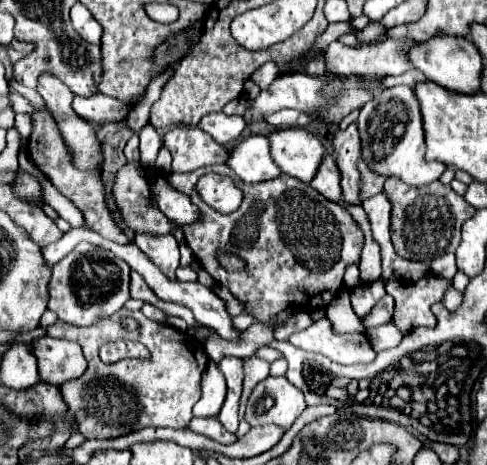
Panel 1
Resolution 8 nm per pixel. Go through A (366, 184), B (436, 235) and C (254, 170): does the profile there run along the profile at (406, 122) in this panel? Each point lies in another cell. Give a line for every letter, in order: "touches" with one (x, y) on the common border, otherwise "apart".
A: touches (370, 169)
B: touches (410, 184)
C: apart

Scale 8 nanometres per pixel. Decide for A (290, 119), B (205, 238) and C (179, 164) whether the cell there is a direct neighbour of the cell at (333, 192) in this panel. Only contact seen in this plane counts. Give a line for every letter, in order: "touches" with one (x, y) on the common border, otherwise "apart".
A: apart
B: touches (323, 195)
C: apart

